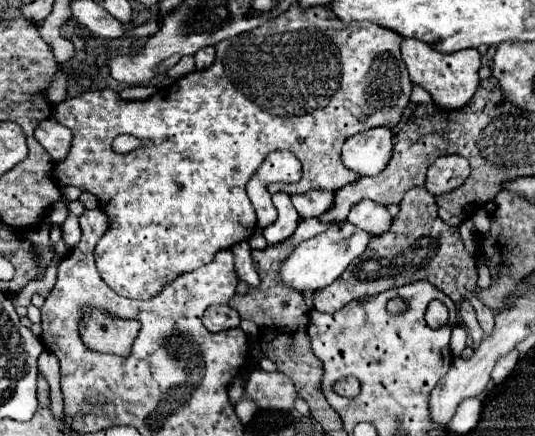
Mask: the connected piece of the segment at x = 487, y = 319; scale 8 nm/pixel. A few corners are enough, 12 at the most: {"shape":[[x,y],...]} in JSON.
{"shape":[[475,295],[469,297],[485,335],[493,329],[493,311]]}

